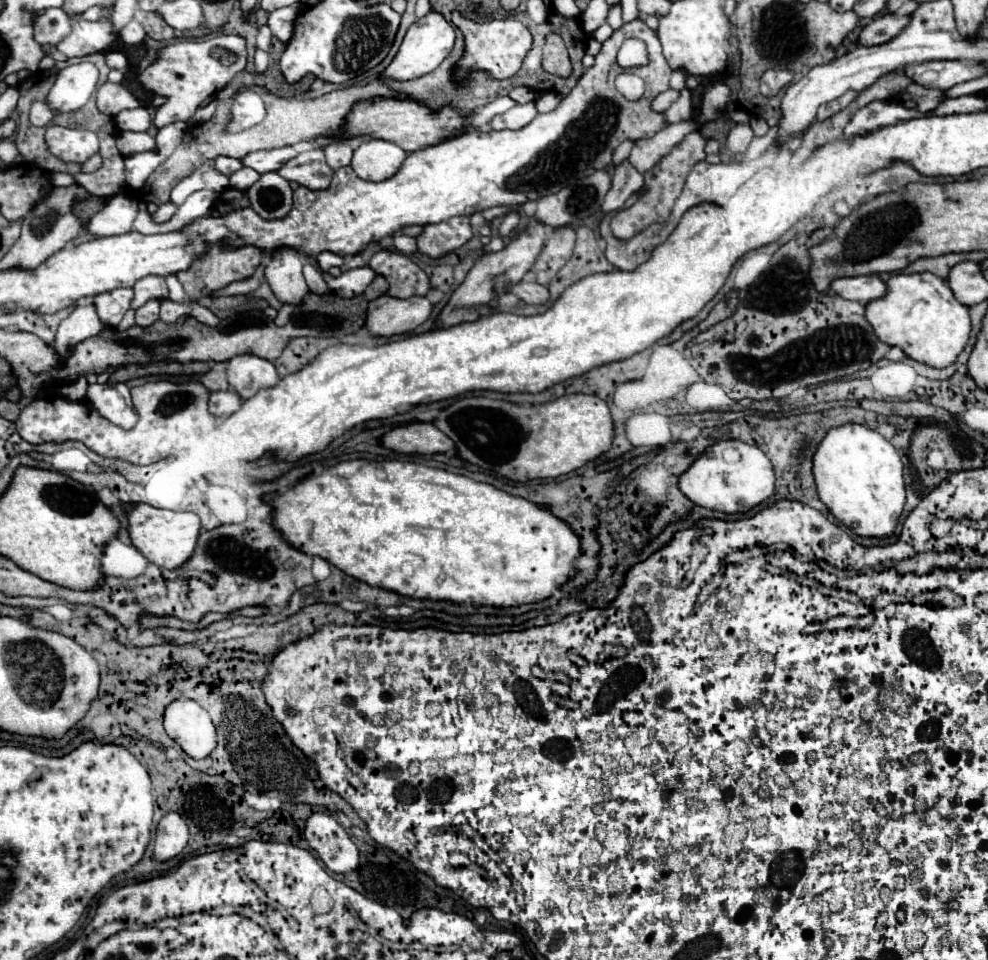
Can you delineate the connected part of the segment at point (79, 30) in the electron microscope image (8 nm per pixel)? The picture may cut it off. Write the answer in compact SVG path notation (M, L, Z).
M104 7L98 21L74 21L72 31L56 45L56 49L66 57L84 57L108 49L116 39L110 13L112 7Z

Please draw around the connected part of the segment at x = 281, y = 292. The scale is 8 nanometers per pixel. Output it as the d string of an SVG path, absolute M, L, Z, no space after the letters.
M280 247L272 251L270 263L264 271L266 281L272 287L278 301L300 305L302 297L308 293L306 281L302 277L304 261L306 257L292 247Z

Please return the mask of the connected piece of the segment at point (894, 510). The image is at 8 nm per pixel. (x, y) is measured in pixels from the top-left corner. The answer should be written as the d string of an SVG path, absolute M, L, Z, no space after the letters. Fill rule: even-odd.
M846 423L832 427L818 443L812 473L820 501L828 511L858 537L888 537L906 503L902 461L898 451L876 431Z

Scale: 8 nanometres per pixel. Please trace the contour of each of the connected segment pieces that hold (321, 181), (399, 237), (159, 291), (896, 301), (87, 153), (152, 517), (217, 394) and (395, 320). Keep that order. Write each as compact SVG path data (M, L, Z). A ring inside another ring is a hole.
M312 149L296 155L278 169L278 175L314 191L326 189L332 181L332 169L326 165L322 149Z
M396 233L392 239L394 239L394 247L396 247L400 253L404 253L404 255L412 255L412 253L418 249L418 247L416 247L416 239L410 237L410 235Z
M148 275L144 279L140 279L134 287L134 299L132 299L132 309L138 309L140 305L144 305L148 299L166 299L168 297L168 287L164 277L160 275Z
M934 273L890 275L886 281L886 295L866 303L866 321L880 341L900 347L910 359L930 367L952 365L970 335L968 307L958 303L948 283Z
M49 126L45 139L49 151L62 161L84 163L94 153L98 153L98 137L86 129L68 129L68 127Z
M134 503L126 511L128 515L128 535L132 539L132 545L154 565L164 569L176 569L190 557L194 549L194 541L198 539L200 531L200 519L196 513L188 511L168 511L158 509L148 503Z
M214 391L210 393L210 413L214 413L216 417L228 417L232 413L236 413L242 407L244 399L236 393L236 391Z
M382 295L368 305L366 327L372 335L402 335L422 325L432 313L432 303L426 297L394 299Z

